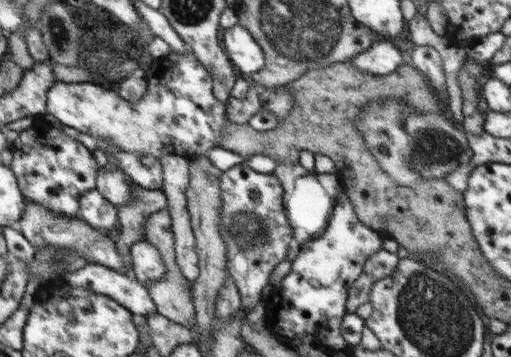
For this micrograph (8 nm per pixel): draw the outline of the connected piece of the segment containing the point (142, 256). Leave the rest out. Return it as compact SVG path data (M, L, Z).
M148 238L134 241L130 251L130 258L134 265L133 276L136 276L144 287L148 288L154 281L164 277L166 266L154 242L148 241Z

